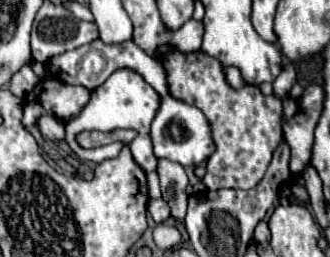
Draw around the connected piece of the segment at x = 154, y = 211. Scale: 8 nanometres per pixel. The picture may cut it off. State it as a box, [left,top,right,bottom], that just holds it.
[147,198,171,224]

